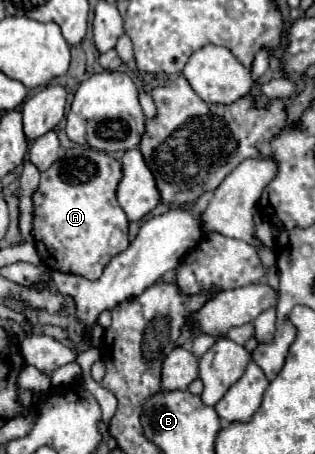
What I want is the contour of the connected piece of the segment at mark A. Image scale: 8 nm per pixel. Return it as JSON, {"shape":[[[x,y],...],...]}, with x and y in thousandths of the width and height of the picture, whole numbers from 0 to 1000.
{"shape":[[[229,324],[133,381],[108,438],[108,531],[146,588],[311,615],[343,575],[406,544],[406,478],[368,443],[387,359],[286,324]]]}

